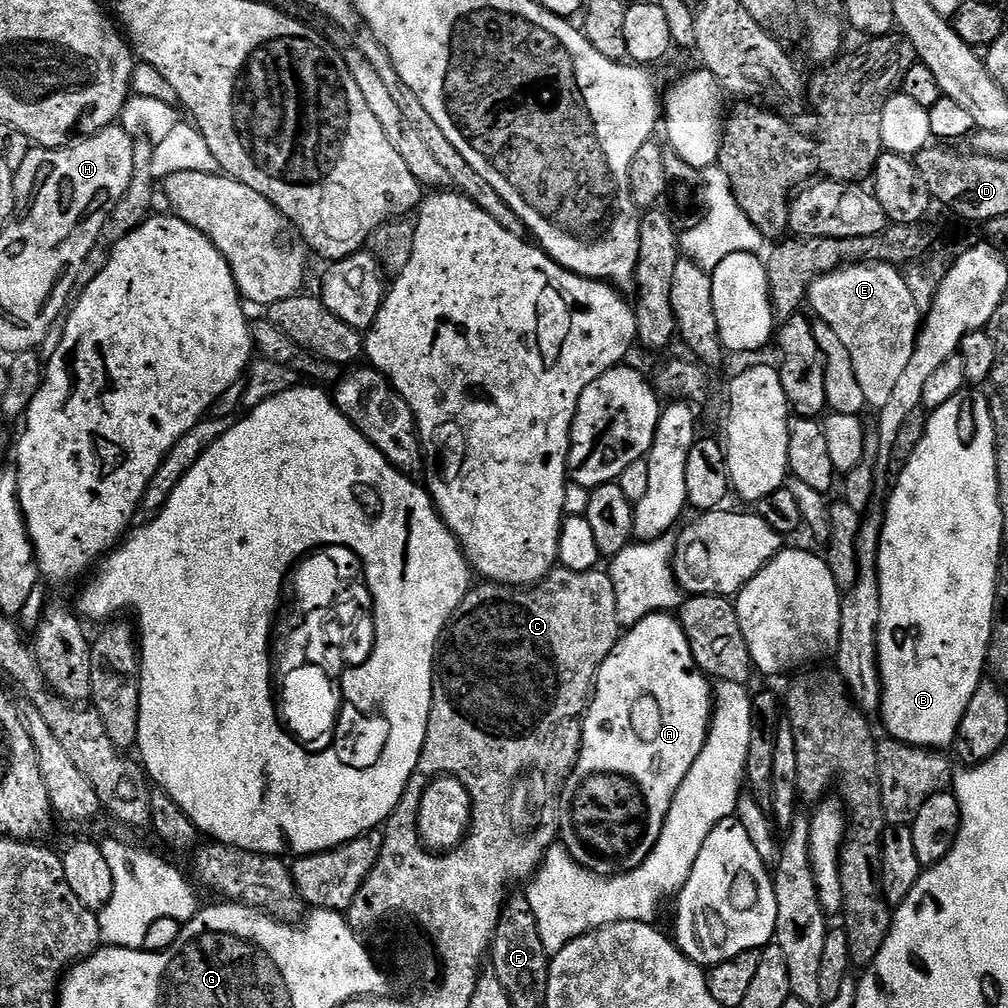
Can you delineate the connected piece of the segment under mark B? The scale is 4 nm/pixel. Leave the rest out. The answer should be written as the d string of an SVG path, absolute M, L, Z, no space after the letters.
M965 390L957 394L954 398L950 398L950 402L946 402L941 408L935 409L928 416L928 425L926 426L926 434L922 438L922 442L918 442L918 450L914 450L914 454L910 454L910 462L906 462L906 466L895 477L896 489L892 492L892 497L888 500L888 508L884 512L884 529L880 535L880 549L878 550L878 562L876 569L878 570L878 578L880 579L880 621L878 622L878 634L876 635L876 659L880 661L880 706L879 715L884 715L884 724L888 727L887 735L894 740L900 740L903 744L913 744L919 748L931 748L933 750L944 750L955 741L956 731L962 722L962 714L966 714L966 706L970 706L970 698L974 698L974 690L978 690L981 680L985 679L987 662L987 644L990 642L991 620L994 618L994 598L996 578L1000 572L1002 556L1000 556L1000 548L1005 547L1003 540L1003 518L1002 509L998 502L998 472L995 470L995 438L994 423L991 422L990 406L988 405L988 396L980 393L980 390Z

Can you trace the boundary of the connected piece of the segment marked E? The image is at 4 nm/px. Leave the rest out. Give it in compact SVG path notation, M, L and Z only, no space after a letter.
M850 264L825 276L819 276L808 288L807 303L816 311L815 319L830 326L842 346L850 350L850 362L854 362L854 374L858 378L859 395L864 396L872 410L886 406L910 354L914 354L916 338L920 334L922 313L914 306L914 294L910 290L905 273L894 264Z

